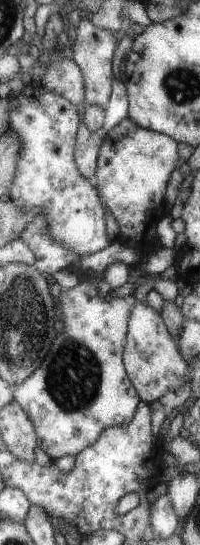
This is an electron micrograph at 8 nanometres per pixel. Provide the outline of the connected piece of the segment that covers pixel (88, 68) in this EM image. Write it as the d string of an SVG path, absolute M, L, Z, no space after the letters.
M89 16L80 19L80 23L72 31L73 60L81 69L84 79L84 102L87 105L105 107L112 93L112 60L116 49L116 31L112 29L98 29L92 25Z

